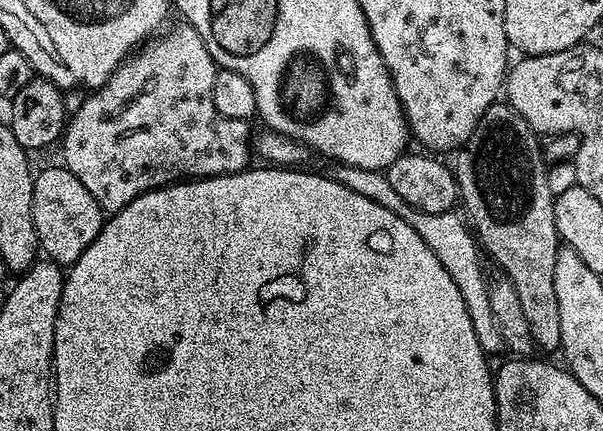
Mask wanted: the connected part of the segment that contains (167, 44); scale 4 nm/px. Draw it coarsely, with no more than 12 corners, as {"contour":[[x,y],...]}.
{"contour":[[190,24],[145,41],[62,134],[105,214],[240,173]]}

